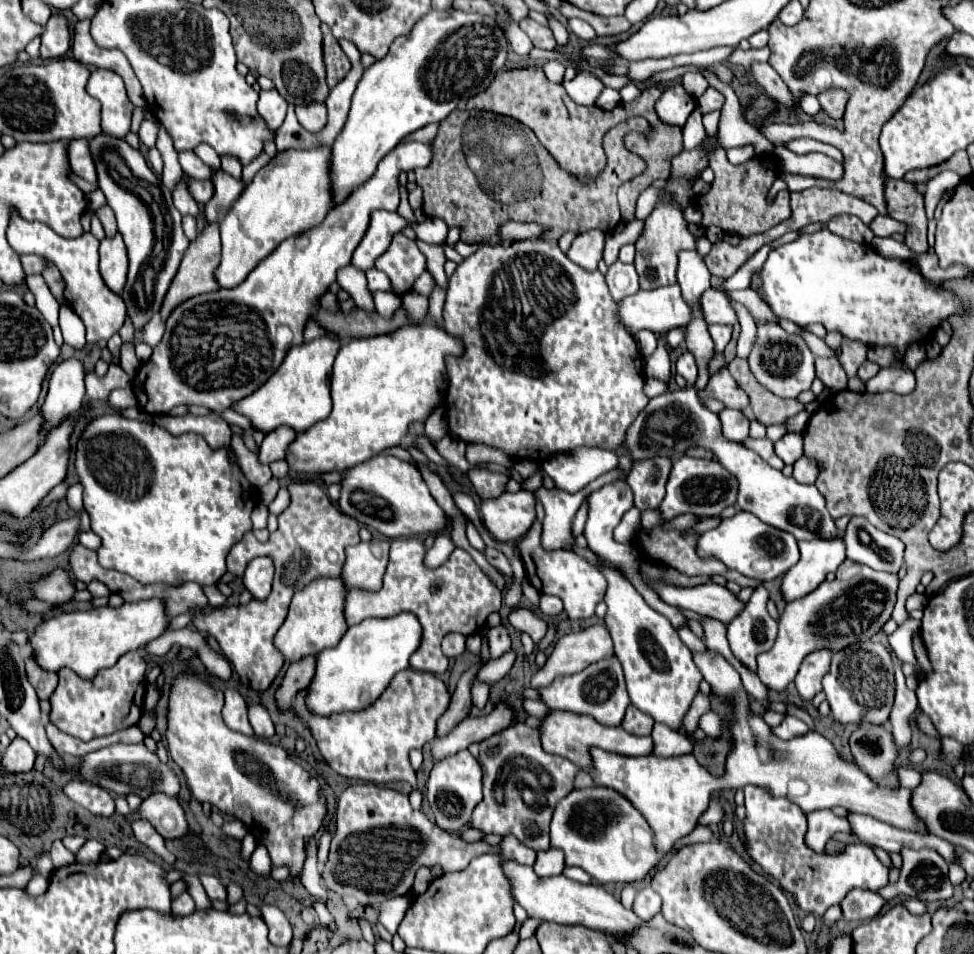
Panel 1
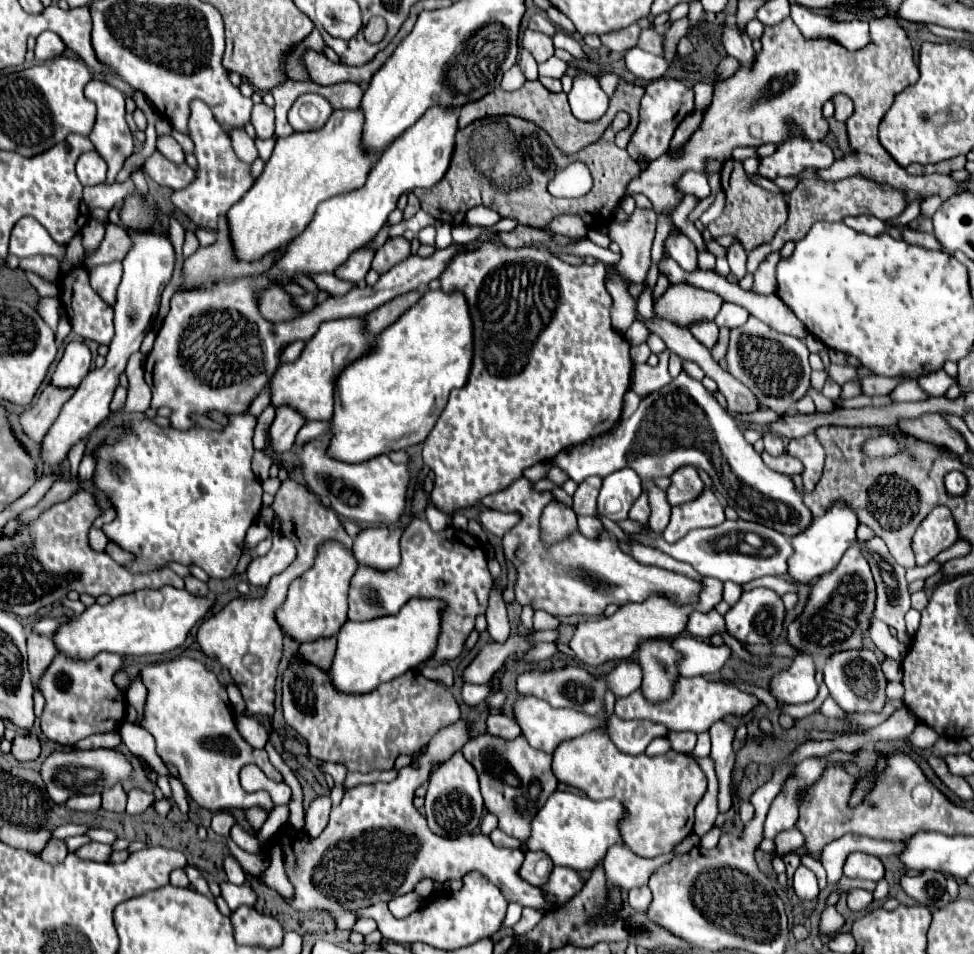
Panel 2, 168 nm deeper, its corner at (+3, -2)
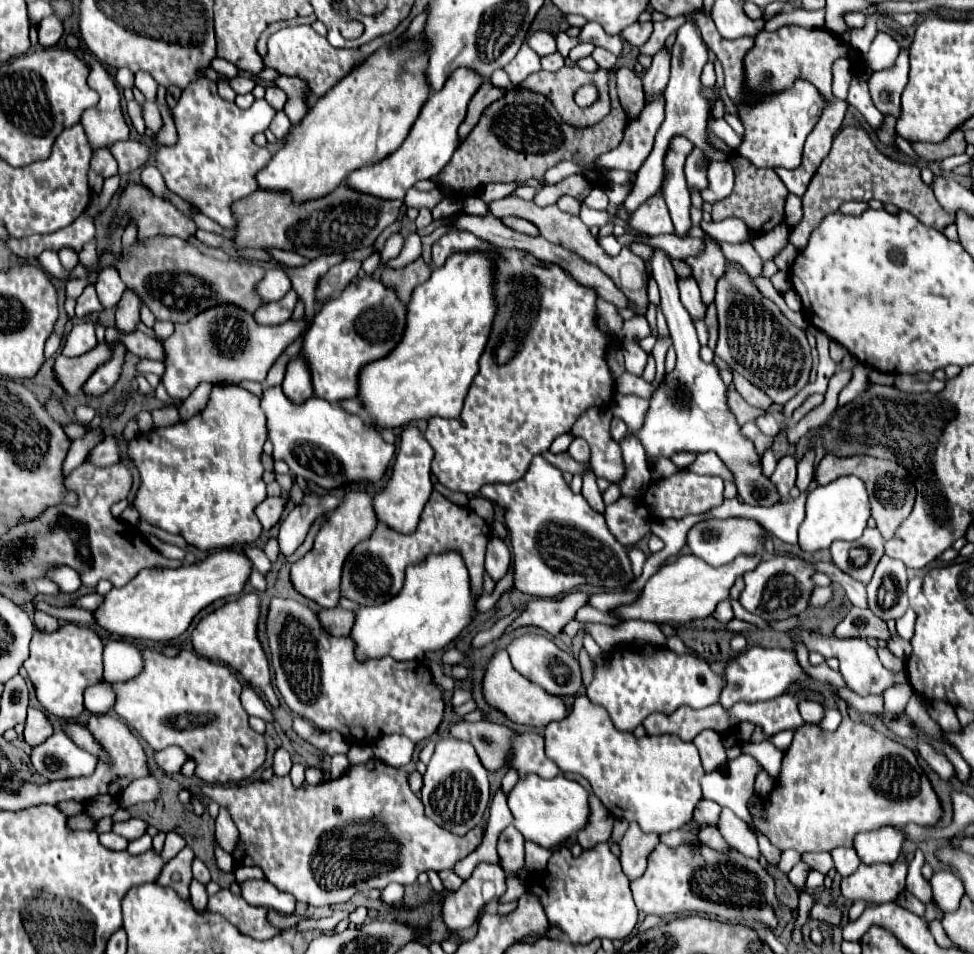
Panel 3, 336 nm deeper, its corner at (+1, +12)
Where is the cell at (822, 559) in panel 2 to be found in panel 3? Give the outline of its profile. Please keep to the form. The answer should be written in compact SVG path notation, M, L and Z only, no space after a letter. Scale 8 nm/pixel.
M843 476L825 486L817 486L807 496L807 514L799 528L799 548L803 552L817 552L829 548L833 540L857 540L863 534L869 516L869 494L861 478Z

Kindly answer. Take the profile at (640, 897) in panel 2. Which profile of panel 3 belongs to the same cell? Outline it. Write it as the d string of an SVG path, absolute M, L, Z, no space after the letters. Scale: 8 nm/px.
M635 822L629 824L623 838L617 842L621 852L619 860L629 880L643 876L647 868L647 856L657 844L659 844L659 834L643 834L643 830L635 826Z

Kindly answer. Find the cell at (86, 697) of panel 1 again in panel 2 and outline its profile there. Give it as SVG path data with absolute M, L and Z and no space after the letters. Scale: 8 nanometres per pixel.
M101 652L87 662L69 660L63 654L57 654L43 678L35 682L35 688L45 696L45 710L41 714L43 734L49 734L47 738L57 744L73 746L91 734L117 730L125 720L127 694L113 682L113 676L123 668L123 656L113 656L107 652Z

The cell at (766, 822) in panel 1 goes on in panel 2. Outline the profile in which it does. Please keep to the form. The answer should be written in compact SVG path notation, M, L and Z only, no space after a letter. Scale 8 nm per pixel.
M853 852L847 856L845 862L845 876L847 878L861 878L879 882L885 876L885 868L877 856L869 856L863 852Z

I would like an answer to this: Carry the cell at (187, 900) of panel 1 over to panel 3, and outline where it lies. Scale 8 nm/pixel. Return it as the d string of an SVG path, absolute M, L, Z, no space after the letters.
M185 848L179 852L167 866L163 868L163 874L159 874L157 882L159 886L171 886L181 898L189 898L189 884L193 880L191 876L191 862L193 862L191 848Z

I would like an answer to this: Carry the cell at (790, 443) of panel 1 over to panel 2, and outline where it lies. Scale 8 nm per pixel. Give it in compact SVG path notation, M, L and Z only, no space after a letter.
M765 432L765 434L763 434L763 440L765 440L765 450L767 450L771 456L781 456L781 454L785 454L785 444L783 444L781 436L773 436L773 432Z

